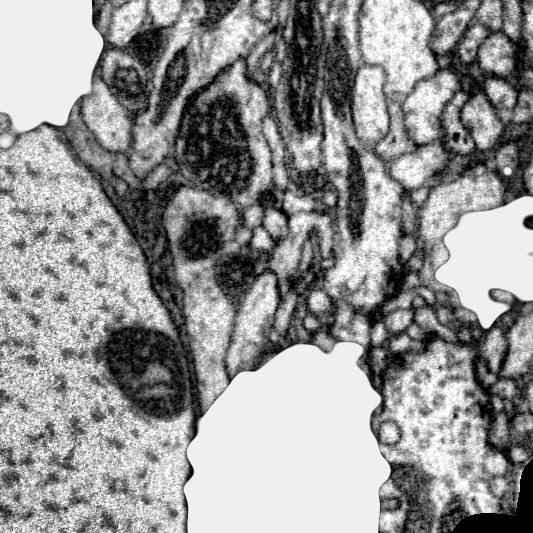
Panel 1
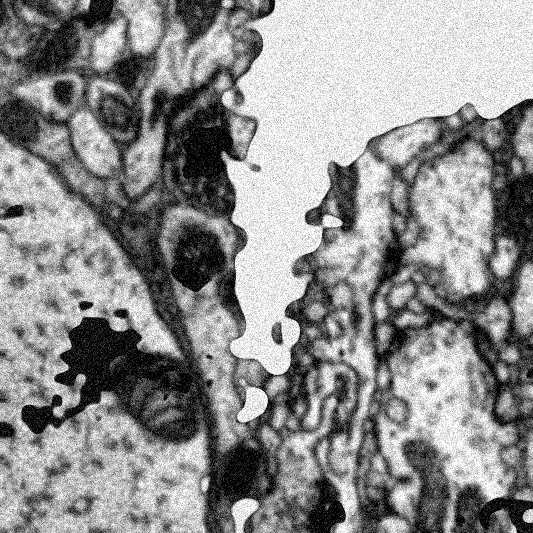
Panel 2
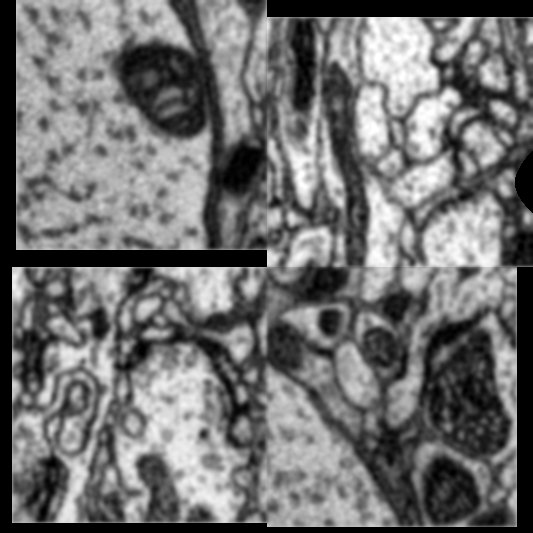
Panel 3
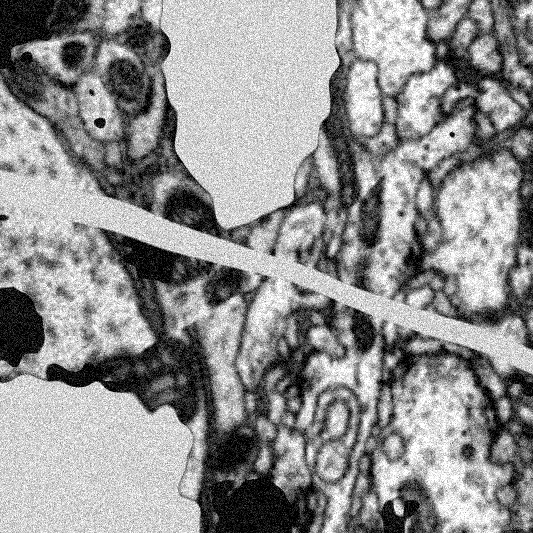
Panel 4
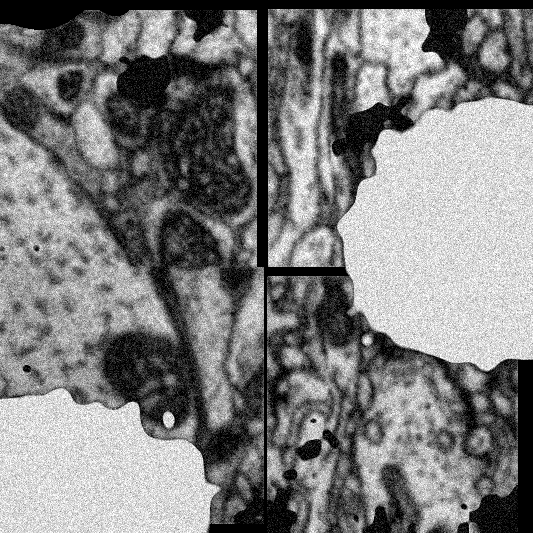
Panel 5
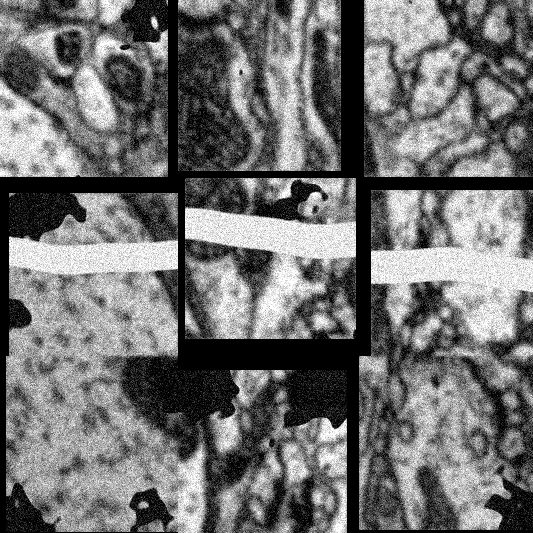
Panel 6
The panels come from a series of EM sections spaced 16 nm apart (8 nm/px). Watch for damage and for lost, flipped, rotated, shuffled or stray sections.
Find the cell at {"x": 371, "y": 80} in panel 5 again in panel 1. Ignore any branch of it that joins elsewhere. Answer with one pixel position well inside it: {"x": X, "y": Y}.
{"x": 369, "y": 107}

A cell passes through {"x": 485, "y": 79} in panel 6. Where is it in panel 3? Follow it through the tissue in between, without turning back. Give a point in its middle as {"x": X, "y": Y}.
{"x": 478, "y": 137}

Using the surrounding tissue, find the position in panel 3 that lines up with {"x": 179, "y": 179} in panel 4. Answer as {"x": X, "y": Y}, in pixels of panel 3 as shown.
{"x": 437, "y": 444}

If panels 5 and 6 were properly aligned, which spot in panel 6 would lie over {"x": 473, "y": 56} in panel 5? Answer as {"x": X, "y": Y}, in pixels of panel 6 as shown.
{"x": 477, "y": 30}

